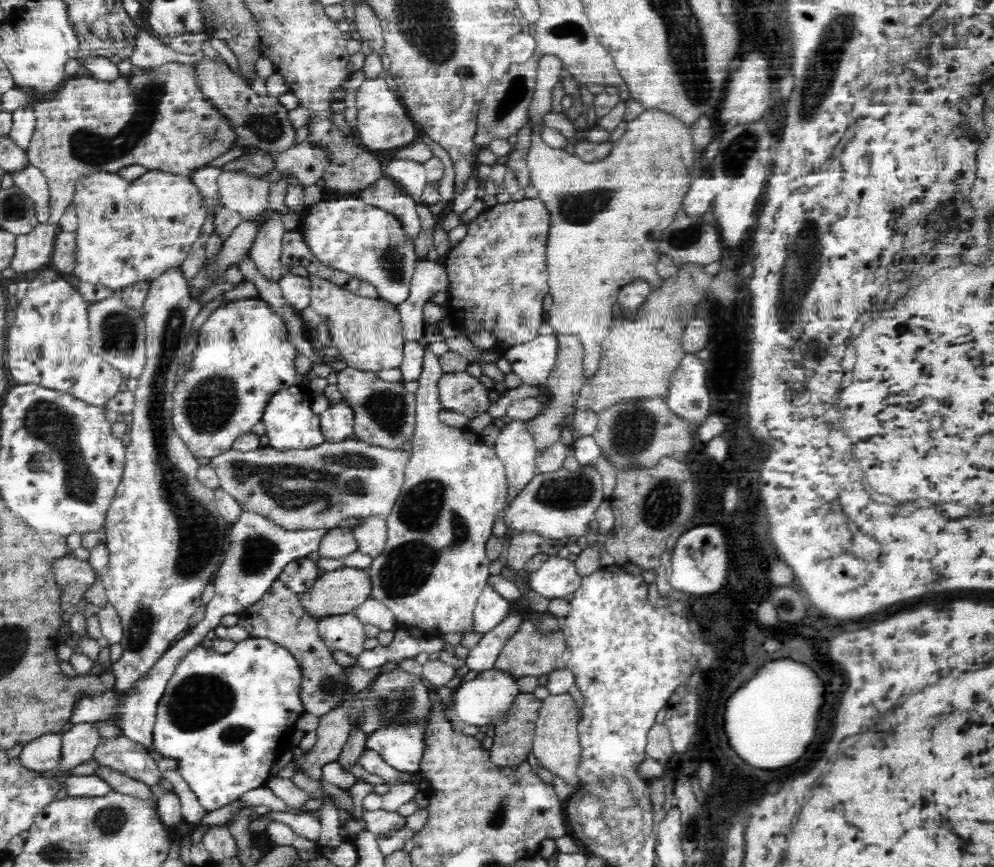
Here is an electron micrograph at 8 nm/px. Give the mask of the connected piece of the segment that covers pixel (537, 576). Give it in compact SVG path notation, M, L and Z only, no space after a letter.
M549 556L542 566L528 574L531 590L548 600L553 598L569 598L579 589L581 580L576 573L574 561L557 556Z

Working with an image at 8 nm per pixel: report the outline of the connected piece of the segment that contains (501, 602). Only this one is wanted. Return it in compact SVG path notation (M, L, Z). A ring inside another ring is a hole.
M487 584L472 612L472 631L480 636L490 632L503 621L503 618L506 618L508 610L510 610L510 601Z

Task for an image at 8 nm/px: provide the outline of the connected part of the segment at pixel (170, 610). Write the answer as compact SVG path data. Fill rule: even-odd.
M173 267L151 281L140 311L146 324L147 359L134 392L132 428L129 431L131 439L126 447L124 476L106 515L104 547L108 551L109 561L105 575L101 578L108 602L118 613L123 626L123 637L119 642L122 656L112 662L109 672L114 678L112 690L120 694L132 690L134 684L140 682L172 646L170 642L190 629L192 614L202 606L202 591L212 581L223 560L230 528L218 512L215 490L205 487L197 478L201 461L188 450L172 422L176 372L184 362L184 354L188 353L187 339L199 307L188 292L183 272Z

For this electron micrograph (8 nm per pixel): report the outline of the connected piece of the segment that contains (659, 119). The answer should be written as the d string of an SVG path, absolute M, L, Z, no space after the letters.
M644 109L626 124L622 136L611 143L610 154L598 162L587 163L565 150L548 146L541 136L532 135L527 154L531 190L550 215L545 262L549 293L553 305L549 312L555 335L575 335L583 344L583 371L590 378L600 362L601 343L612 324L612 306L620 289L633 280L648 282L651 289L664 285L656 274L661 252L658 242L663 231L674 221L692 182L692 164L698 154L693 145L690 125L658 109Z

